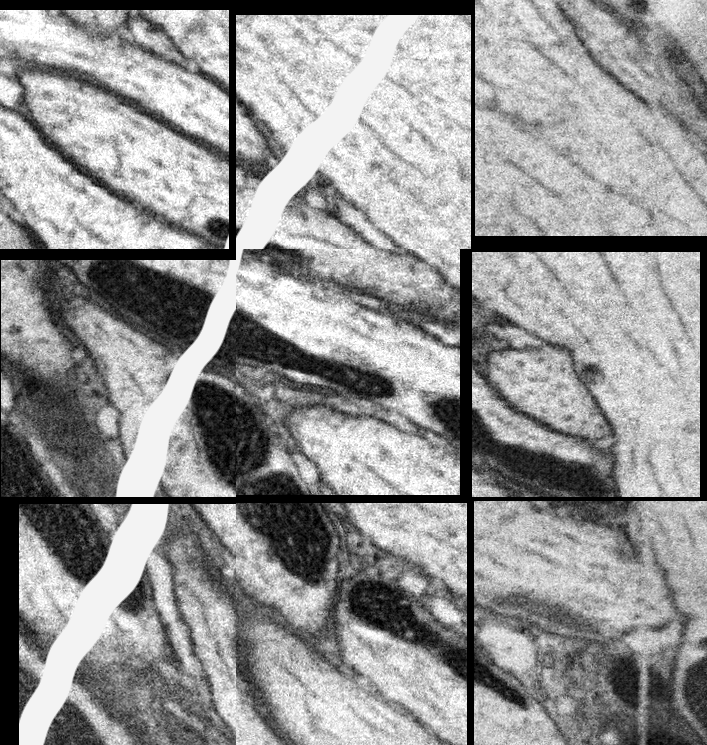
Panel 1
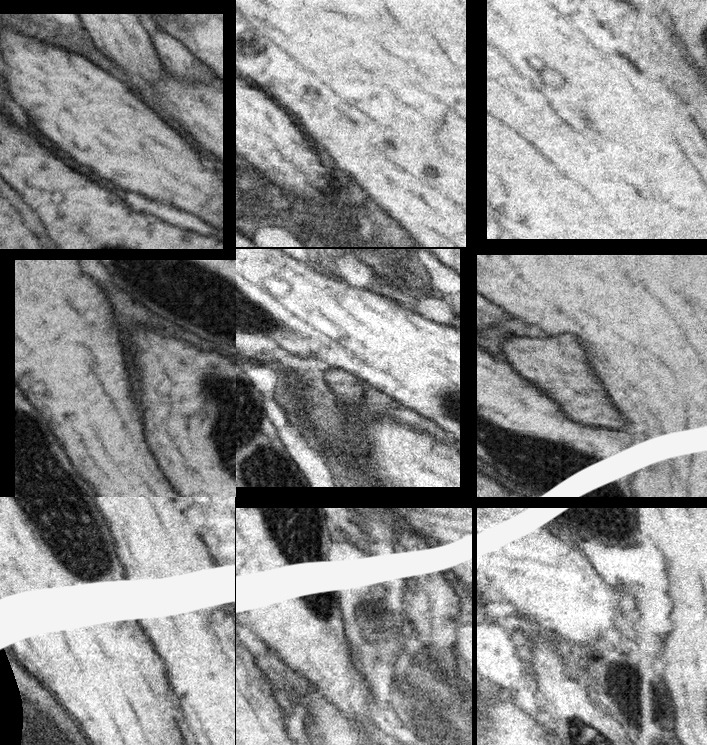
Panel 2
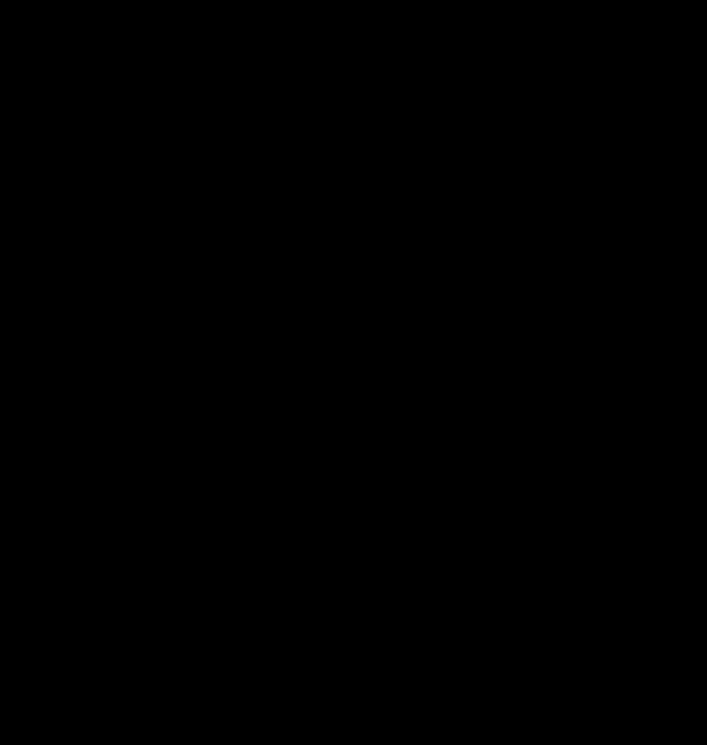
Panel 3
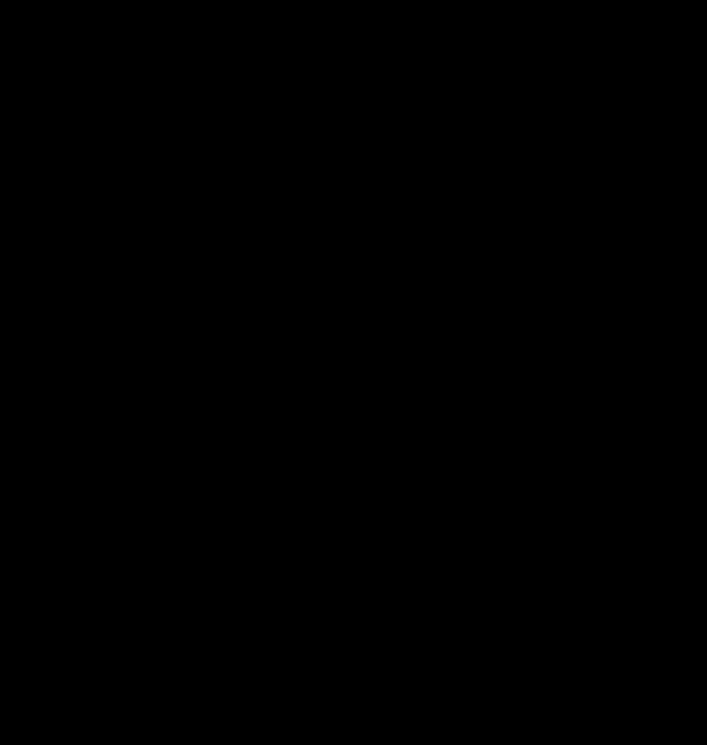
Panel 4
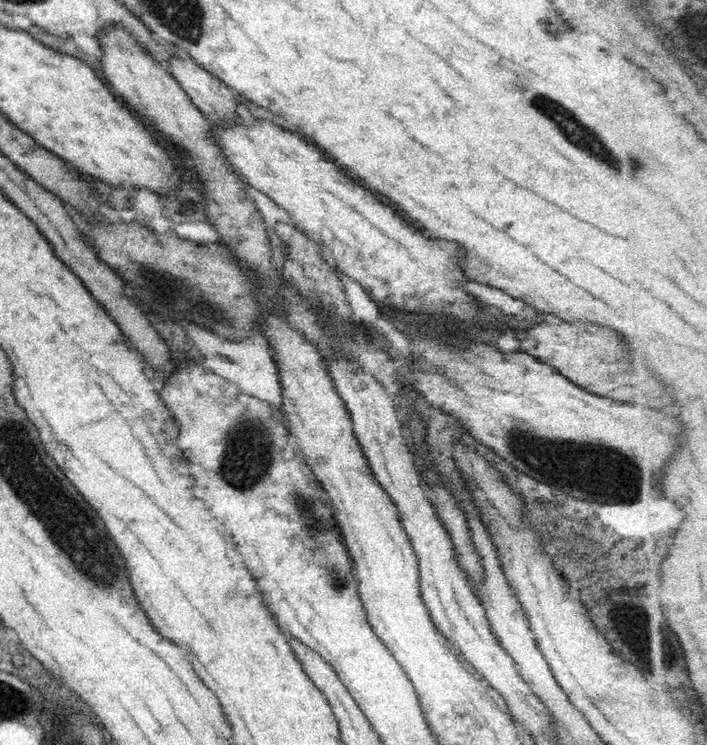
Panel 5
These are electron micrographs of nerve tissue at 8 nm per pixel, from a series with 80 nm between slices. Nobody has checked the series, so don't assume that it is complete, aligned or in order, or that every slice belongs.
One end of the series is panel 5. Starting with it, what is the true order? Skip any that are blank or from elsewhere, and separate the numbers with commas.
5, 2, 1

